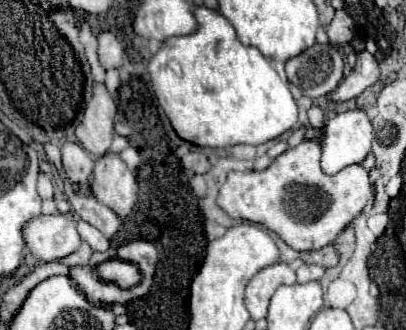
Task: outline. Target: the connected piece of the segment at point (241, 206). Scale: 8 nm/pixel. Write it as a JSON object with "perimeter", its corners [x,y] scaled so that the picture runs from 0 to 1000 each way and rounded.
{"perimeter":[[[741,427],[732,445],[692,464],[648,518],[569,518],[539,573],[534,615],[579,664],[653,682],[732,761],[791,755],[820,736],[894,627],[914,615],[924,573],[889,500],[874,494],[825,530],[800,530],[786,482],[791,433]]]}

